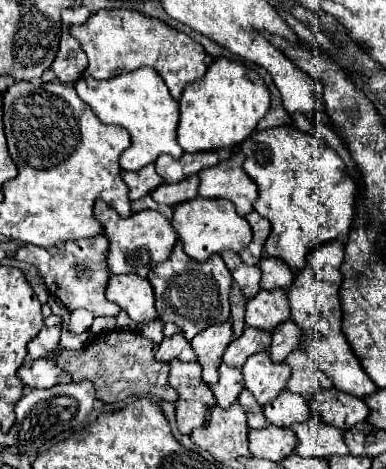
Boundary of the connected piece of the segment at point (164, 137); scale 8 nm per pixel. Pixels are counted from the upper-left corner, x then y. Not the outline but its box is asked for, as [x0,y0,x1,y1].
[74,67,184,171]

